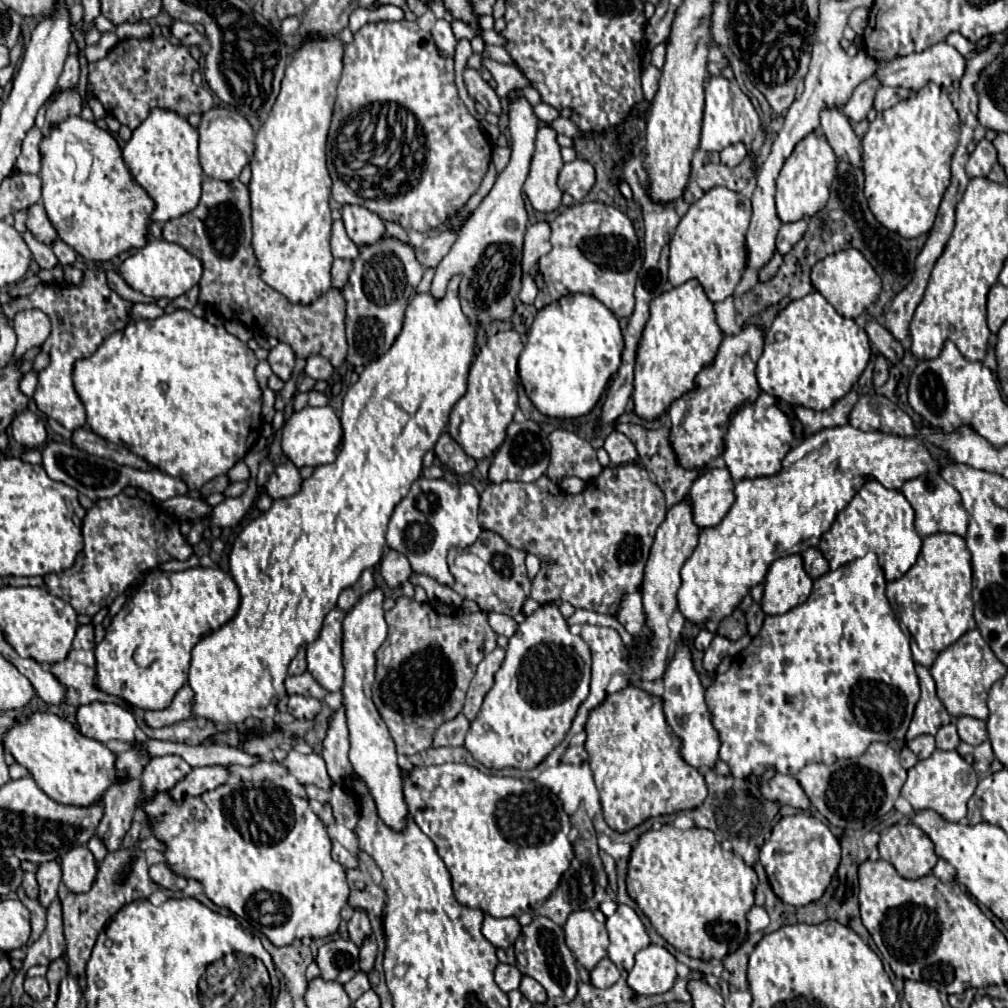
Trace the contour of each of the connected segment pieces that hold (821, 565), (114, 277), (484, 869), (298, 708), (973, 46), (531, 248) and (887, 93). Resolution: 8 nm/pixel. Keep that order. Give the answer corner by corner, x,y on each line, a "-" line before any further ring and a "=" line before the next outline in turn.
816,547
806,549
802,553
802,559
804,559
804,569
812,579
818,579
820,575
828,573
828,561
824,559
824,555
=
108,271
108,285
110,285
120,297
124,297
124,299
128,299
128,301
132,301
132,303
156,303
154,297
146,297
146,295
134,291
116,271
=
468,763
412,767
404,779
404,799
408,813
422,833
432,839
438,855
446,863
452,875
454,897
462,905
482,909
492,917
512,917
530,909
530,905
548,899
574,859
574,849
568,839
572,829
568,813
562,809
556,795
554,801
542,795
534,781
488,775
=
292,695
288,701
288,713
296,719
314,719
322,709
322,703
314,697
306,695
=
951,33
948,35
946,38
946,42
956,48
963,56
965,56
969,52
982,52
984,51
987,47
982,48
979,47
976,43
971,43
968,41
966,38
964,38
960,33
=
546,221
534,223
526,229
524,235
524,255
522,255
522,273
528,275
528,271
538,263
542,255
546,255
552,249
550,245
550,225
=
880,87
874,95
874,109
876,111
886,111
892,105
896,105
898,101
910,97
912,91
904,91
904,89
894,89
894,87

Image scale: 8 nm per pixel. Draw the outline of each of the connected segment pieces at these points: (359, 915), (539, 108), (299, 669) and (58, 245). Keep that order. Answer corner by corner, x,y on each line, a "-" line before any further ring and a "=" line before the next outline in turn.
356,909
352,919
348,921
348,933
350,933
350,939
360,945
364,941
364,937
368,937
372,933
372,927
370,927
370,919
366,915
364,909
=
538,103
538,105
534,105
534,115
538,119
542,119
542,121
554,121
558,117
558,111
554,107
548,107
544,103
=
304,647
298,649
298,655
292,659
290,667
288,667
288,673
290,675
300,675
306,671
306,657
304,657
=
56,239
56,241
52,243
52,251
54,251
54,255
58,257
60,265
72,265
72,263
76,261
76,253
74,253
72,247
68,247
62,239

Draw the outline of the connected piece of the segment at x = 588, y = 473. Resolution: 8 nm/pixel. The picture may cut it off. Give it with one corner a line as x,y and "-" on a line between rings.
556,429
550,433
550,445
550,467
546,475
556,485
568,475
590,481
602,472
602,465
596,459
594,447
578,435
566,429

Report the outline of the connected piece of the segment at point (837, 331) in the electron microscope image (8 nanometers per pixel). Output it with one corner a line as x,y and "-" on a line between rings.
812,291
810,295
792,301
776,315
772,327
766,333
764,353
758,359
756,377
762,391
766,391
768,395
782,399
790,405
802,405
814,411
824,411
832,407
836,399
842,399
852,389
856,379
860,379
860,375
868,367
868,361
870,361
870,339
866,331
854,319
842,317
818,291

